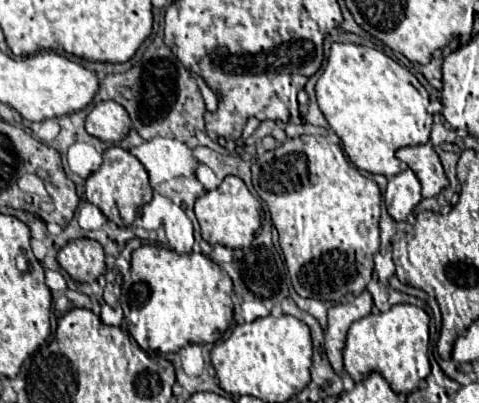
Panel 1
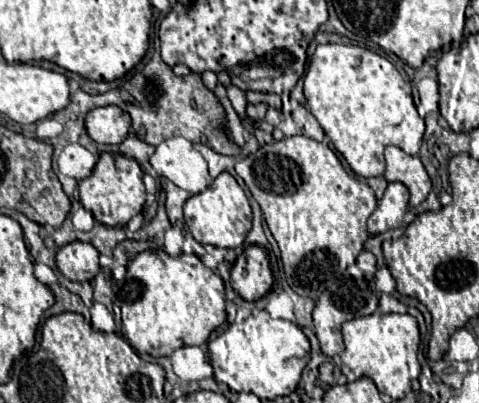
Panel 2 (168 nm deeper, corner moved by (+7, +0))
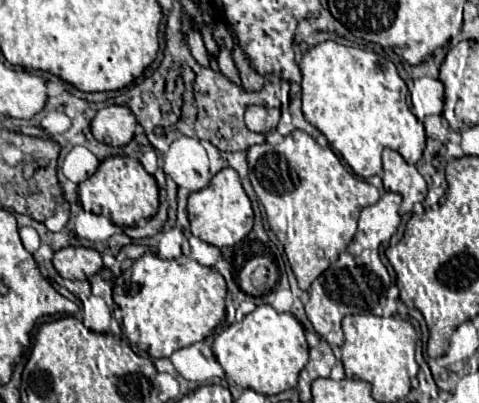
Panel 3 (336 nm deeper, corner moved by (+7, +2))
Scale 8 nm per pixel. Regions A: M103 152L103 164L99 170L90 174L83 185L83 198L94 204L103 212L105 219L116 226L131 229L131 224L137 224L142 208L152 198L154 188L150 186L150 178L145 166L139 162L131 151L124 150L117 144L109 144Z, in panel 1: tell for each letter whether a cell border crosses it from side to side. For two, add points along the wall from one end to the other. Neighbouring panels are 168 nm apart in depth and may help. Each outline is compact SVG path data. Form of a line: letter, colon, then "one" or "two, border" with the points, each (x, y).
A: one

